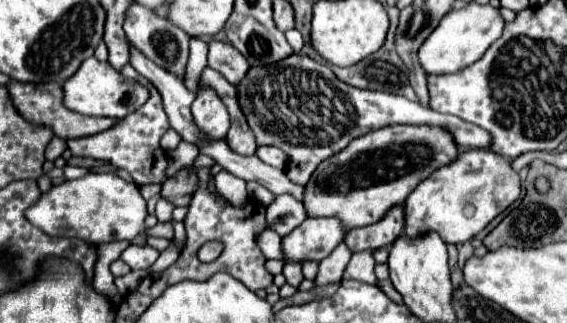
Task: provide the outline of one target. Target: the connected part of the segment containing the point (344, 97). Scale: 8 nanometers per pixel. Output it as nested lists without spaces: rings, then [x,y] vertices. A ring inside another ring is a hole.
[[[292,54],[272,66],[250,68],[248,76],[236,86],[240,106],[256,134],[256,142],[278,146],[290,158],[286,174],[292,182],[304,186],[316,166],[346,148],[354,138],[390,124],[426,124],[448,130],[456,144],[466,148],[490,148],[490,134],[482,128],[458,120],[456,116],[434,112],[400,94],[362,90],[340,82],[330,66],[320,64],[304,54]]]

